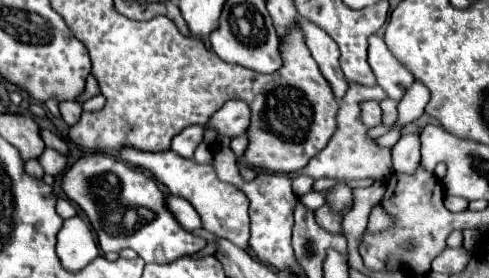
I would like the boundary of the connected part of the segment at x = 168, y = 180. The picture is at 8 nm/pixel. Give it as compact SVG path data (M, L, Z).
M134 149L120 151L120 157L136 167L148 169L156 181L160 181L172 195L184 197L192 203L192 207L198 211L202 219L202 227L210 231L216 237L230 239L240 249L248 251L248 239L250 239L250 219L248 219L248 197L232 183L224 183L218 179L216 171L212 171L212 165L200 165L194 159L184 159L176 155L174 151L162 151L162 153L144 153Z

